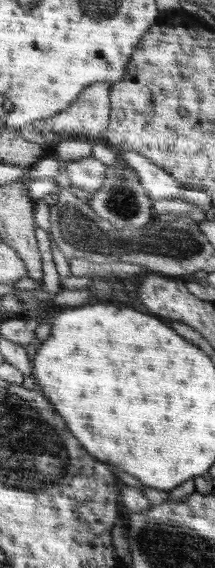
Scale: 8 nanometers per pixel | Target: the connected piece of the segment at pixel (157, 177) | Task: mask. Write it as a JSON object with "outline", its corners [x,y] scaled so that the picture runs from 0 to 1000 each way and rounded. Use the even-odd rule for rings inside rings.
{"outline":[[[558,264],[544,266],[544,271],[553,271],[553,278],[628,299],[660,324],[684,331],[688,343],[707,349],[749,352],[847,347],[847,336],[865,327],[828,322],[809,310],[772,299],[744,298],[670,271],[614,264]]]}

